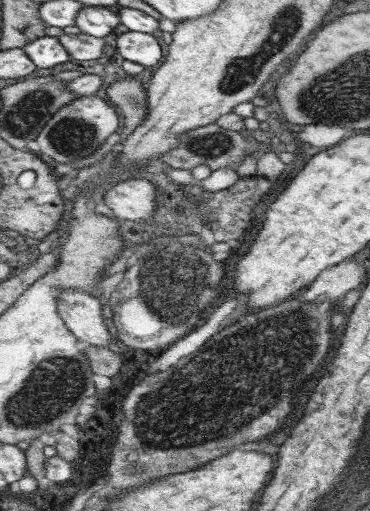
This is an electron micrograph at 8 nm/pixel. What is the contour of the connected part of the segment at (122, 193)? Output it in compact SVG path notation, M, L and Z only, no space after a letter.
M127 178L118 181L104 193L104 204L118 218L133 220L144 225L157 209L157 189L151 181Z

